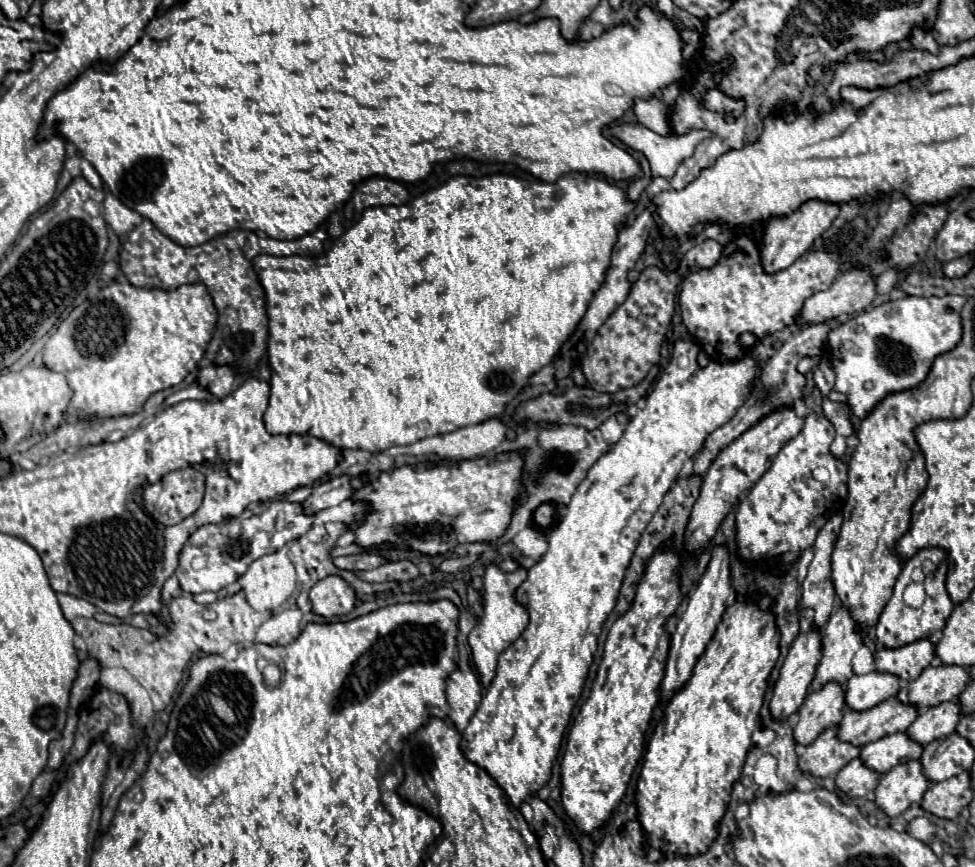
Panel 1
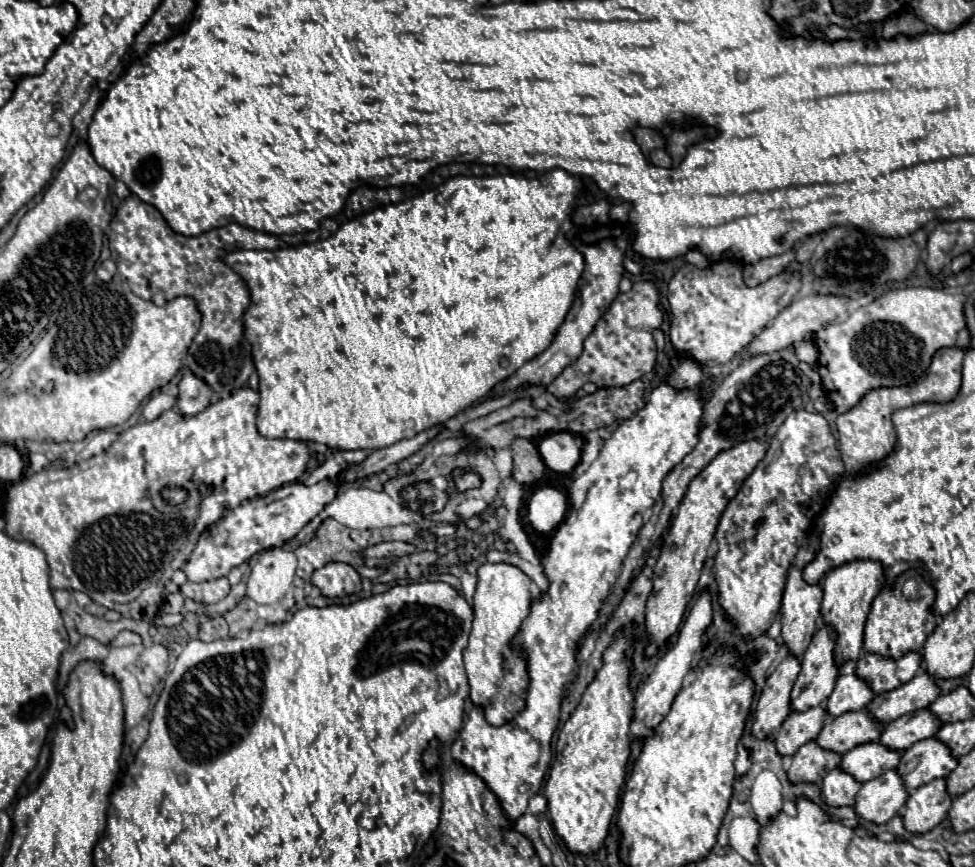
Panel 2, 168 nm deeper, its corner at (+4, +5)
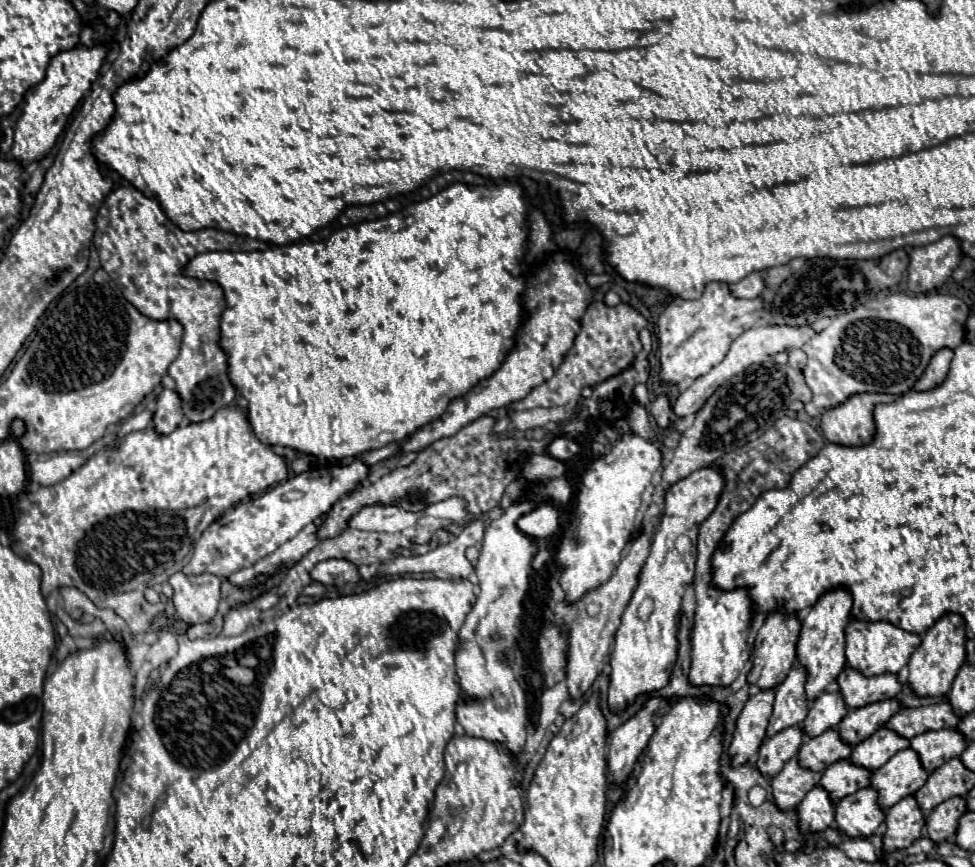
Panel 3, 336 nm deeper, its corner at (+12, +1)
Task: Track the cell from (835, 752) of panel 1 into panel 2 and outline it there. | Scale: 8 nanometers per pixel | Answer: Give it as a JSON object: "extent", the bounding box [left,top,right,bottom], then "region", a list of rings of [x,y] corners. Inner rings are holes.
{"extent":[787,741,841,783],"region":[[[809,741],[793,755],[793,763],[787,771],[791,783],[801,781],[815,781],[821,783],[821,779],[827,775],[827,771],[835,769],[841,763],[841,755],[835,751],[827,751],[817,745],[817,741]]]}

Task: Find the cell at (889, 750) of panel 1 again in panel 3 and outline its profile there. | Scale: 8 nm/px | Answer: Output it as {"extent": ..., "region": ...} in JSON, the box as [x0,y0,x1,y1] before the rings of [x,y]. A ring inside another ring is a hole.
{"extent":[819,759,871,803],"region":[[[843,759],[825,769],[825,773],[821,775],[819,787],[823,787],[829,793],[833,803],[839,803],[843,797],[869,787],[869,777],[871,777],[871,771],[863,767],[855,767],[849,759]]]}

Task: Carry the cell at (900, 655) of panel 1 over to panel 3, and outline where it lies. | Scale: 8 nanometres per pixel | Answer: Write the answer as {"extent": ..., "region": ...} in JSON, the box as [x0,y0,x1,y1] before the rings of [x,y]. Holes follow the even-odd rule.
{"extent":[837,667,901,709],"region":[[[845,667],[837,677],[839,693],[849,709],[865,707],[869,703],[897,699],[901,691],[901,683],[895,675],[885,673],[879,677],[863,677],[859,671]]]}

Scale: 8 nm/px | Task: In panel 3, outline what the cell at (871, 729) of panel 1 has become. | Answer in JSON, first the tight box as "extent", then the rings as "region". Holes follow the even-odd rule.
{"extent":[799,729,851,773],"region":[[[829,729],[819,737],[805,739],[799,747],[799,765],[815,773],[823,773],[831,763],[849,759],[851,747],[839,739],[837,729]]]}

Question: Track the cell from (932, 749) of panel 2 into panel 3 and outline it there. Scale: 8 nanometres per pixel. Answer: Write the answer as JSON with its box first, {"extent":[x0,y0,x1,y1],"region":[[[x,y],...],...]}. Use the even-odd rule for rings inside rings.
{"extent":[869,749,929,809],"region":[[[903,749],[893,755],[881,769],[871,773],[869,787],[877,791],[877,803],[881,809],[889,809],[903,797],[913,795],[929,773],[919,767],[919,757],[911,749]]]}

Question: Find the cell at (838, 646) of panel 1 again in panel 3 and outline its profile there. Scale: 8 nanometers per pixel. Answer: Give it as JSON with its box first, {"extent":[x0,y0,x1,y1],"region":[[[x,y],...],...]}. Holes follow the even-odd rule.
{"extent":[767,667,809,737],"region":[[[793,667],[785,681],[775,689],[775,703],[773,715],[767,725],[767,737],[773,737],[787,727],[799,725],[807,717],[809,703],[805,699],[803,683],[805,683],[803,669]]]}

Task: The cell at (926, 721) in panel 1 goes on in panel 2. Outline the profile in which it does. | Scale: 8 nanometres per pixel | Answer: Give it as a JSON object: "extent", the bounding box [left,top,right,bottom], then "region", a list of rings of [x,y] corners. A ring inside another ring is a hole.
{"extent":[879,709,941,751],"region":[[[917,709],[887,723],[879,741],[887,743],[887,747],[899,747],[901,751],[905,751],[921,739],[935,737],[939,727],[941,721],[929,709]]]}

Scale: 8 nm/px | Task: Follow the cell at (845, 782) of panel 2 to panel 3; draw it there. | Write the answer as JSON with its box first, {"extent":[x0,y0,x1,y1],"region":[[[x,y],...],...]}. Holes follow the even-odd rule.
{"extent":[797,787,835,833],"region":[[[813,787],[805,799],[797,807],[797,825],[799,831],[805,833],[819,833],[831,827],[835,821],[833,803],[821,787]]]}

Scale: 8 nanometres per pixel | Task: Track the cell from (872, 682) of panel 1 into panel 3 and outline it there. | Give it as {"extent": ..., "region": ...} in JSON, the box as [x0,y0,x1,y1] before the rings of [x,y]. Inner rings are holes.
{"extent":[801,693,847,737],"region":[[[823,693],[811,703],[809,713],[801,723],[801,729],[807,737],[817,737],[827,729],[837,727],[845,713],[847,707],[839,693]]]}

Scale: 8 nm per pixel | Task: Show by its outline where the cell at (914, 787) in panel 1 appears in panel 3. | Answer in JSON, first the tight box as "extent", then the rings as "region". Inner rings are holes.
{"extent":[835,787,885,837],"region":[[[871,787],[841,799],[835,805],[835,829],[847,837],[871,837],[883,823],[885,813],[877,803],[877,793]]]}

